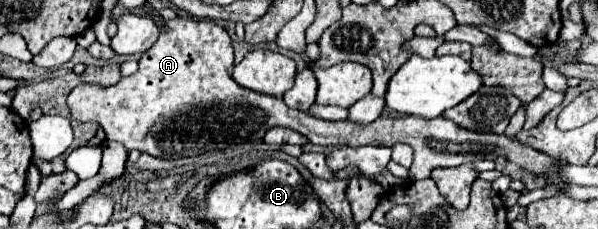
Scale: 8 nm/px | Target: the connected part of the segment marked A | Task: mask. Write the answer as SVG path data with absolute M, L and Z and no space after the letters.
M175 18L167 22L167 30L159 34L159 40L151 46L149 52L145 52L139 60L139 70L131 76L121 78L113 86L101 86L101 84L81 84L75 86L67 98L67 106L71 110L71 116L77 122L97 122L103 126L107 132L109 140L115 142L105 142L103 144L103 164L101 170L95 178L83 180L77 186L73 186L63 200L57 206L51 207L50 212L61 212L67 208L73 208L75 204L83 202L89 194L93 194L103 180L111 180L119 174L125 172L125 162L127 162L127 150L139 150L147 152L155 158L185 158L185 156L197 156L209 150L223 150L231 148L239 142L247 140L261 140L269 128L283 126L301 132L309 142L313 144L323 144L323 146L393 146L397 142L405 142L415 150L415 164L413 164L413 174L409 174L411 180L421 180L429 178L429 174L437 166L459 166L459 164L469 164L473 160L495 160L497 156L507 156L511 162L519 164L523 170L533 172L533 174L545 174L549 178L557 178L555 168L557 162L549 158L547 154L541 154L533 150L531 146L521 146L517 140L509 140L505 134L479 134L465 130L457 126L455 122L437 116L437 118L377 118L371 124L353 124L347 120L341 122L327 122L315 116L309 116L307 112L287 108L281 98L265 96L259 92L251 92L243 86L239 86L233 76L233 46L229 34L213 24L211 20L189 20L189 18Z

